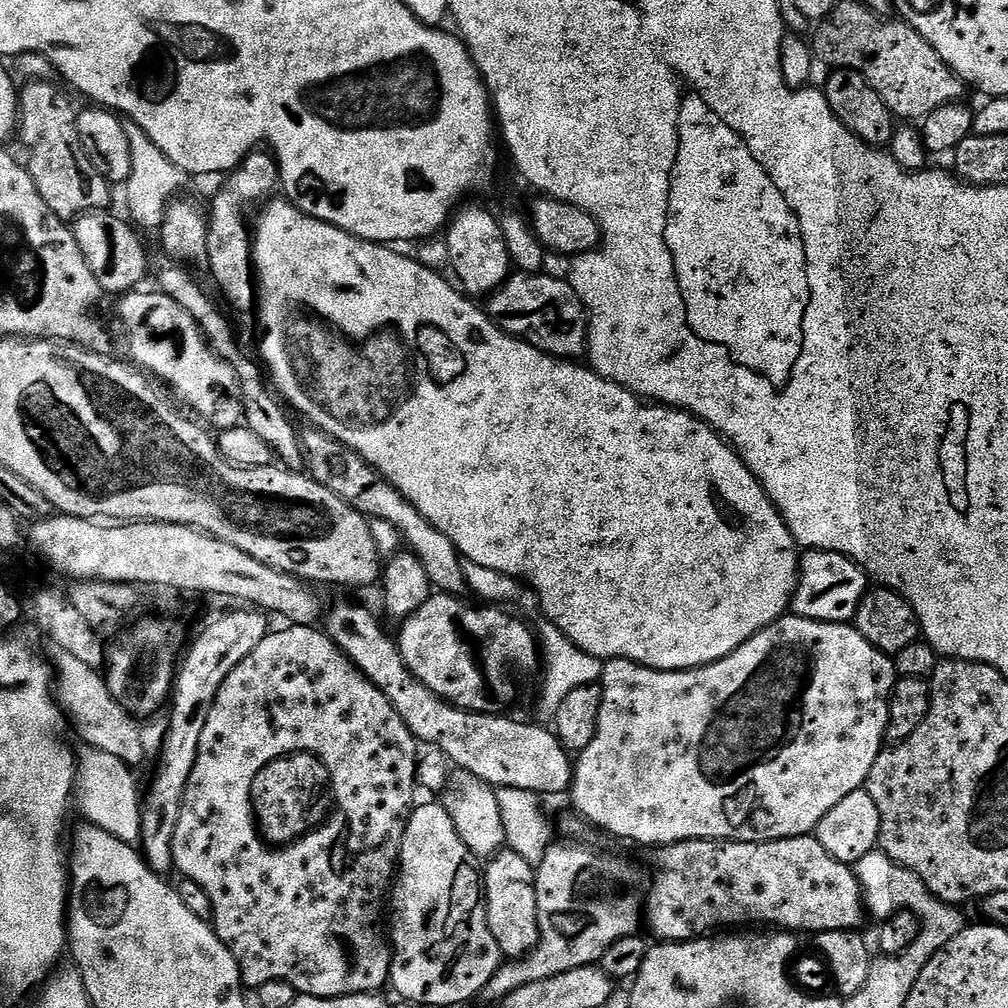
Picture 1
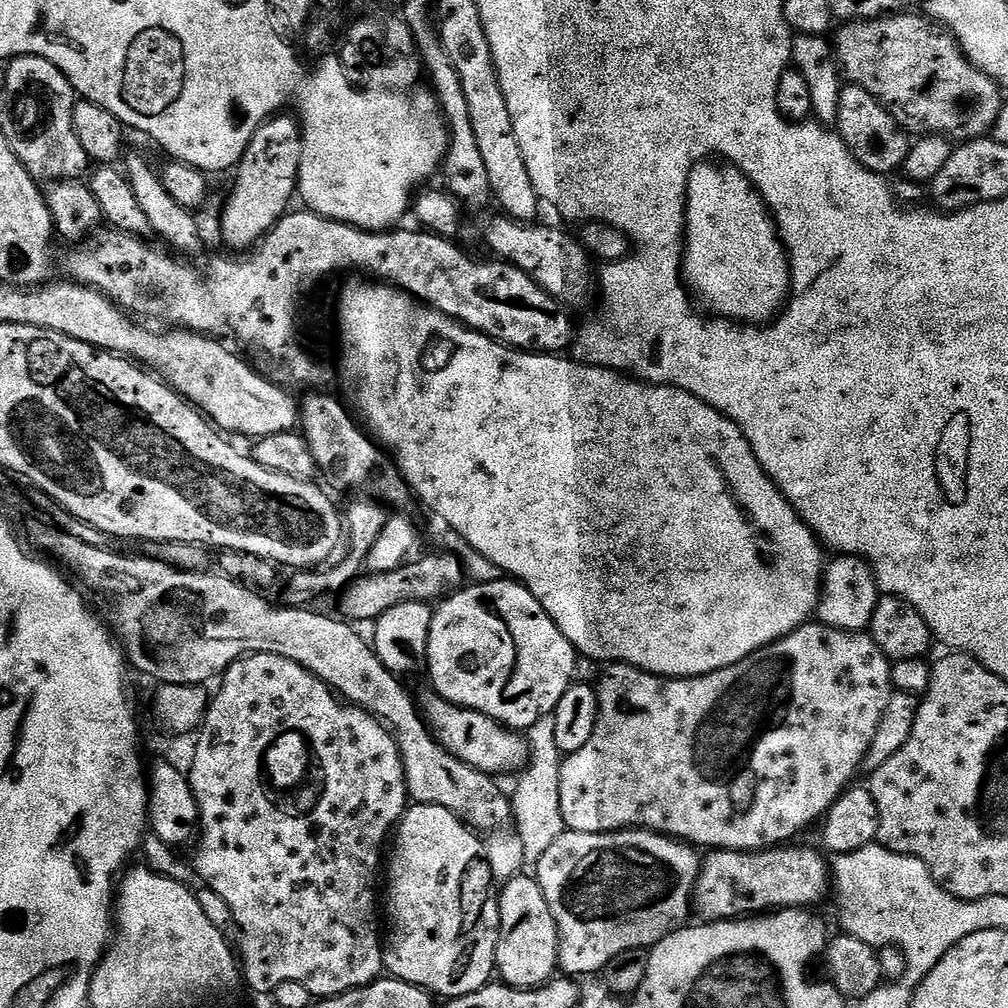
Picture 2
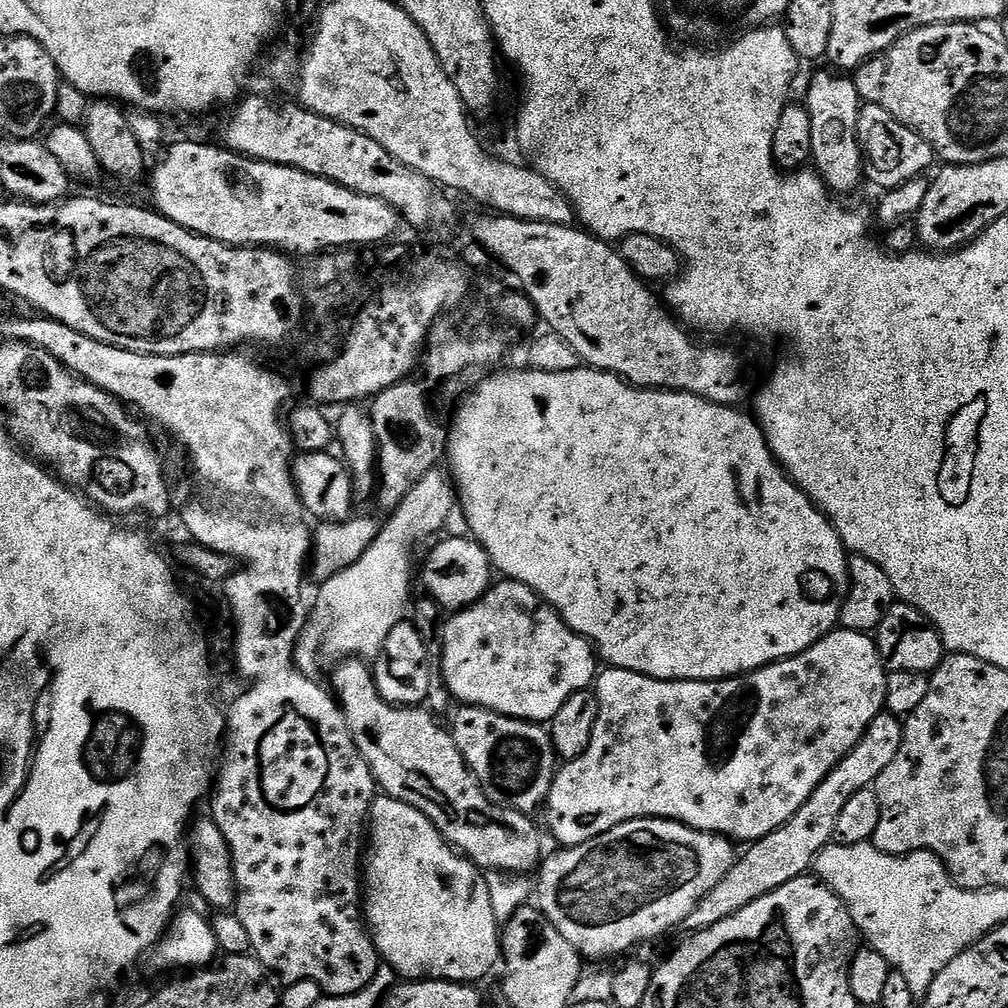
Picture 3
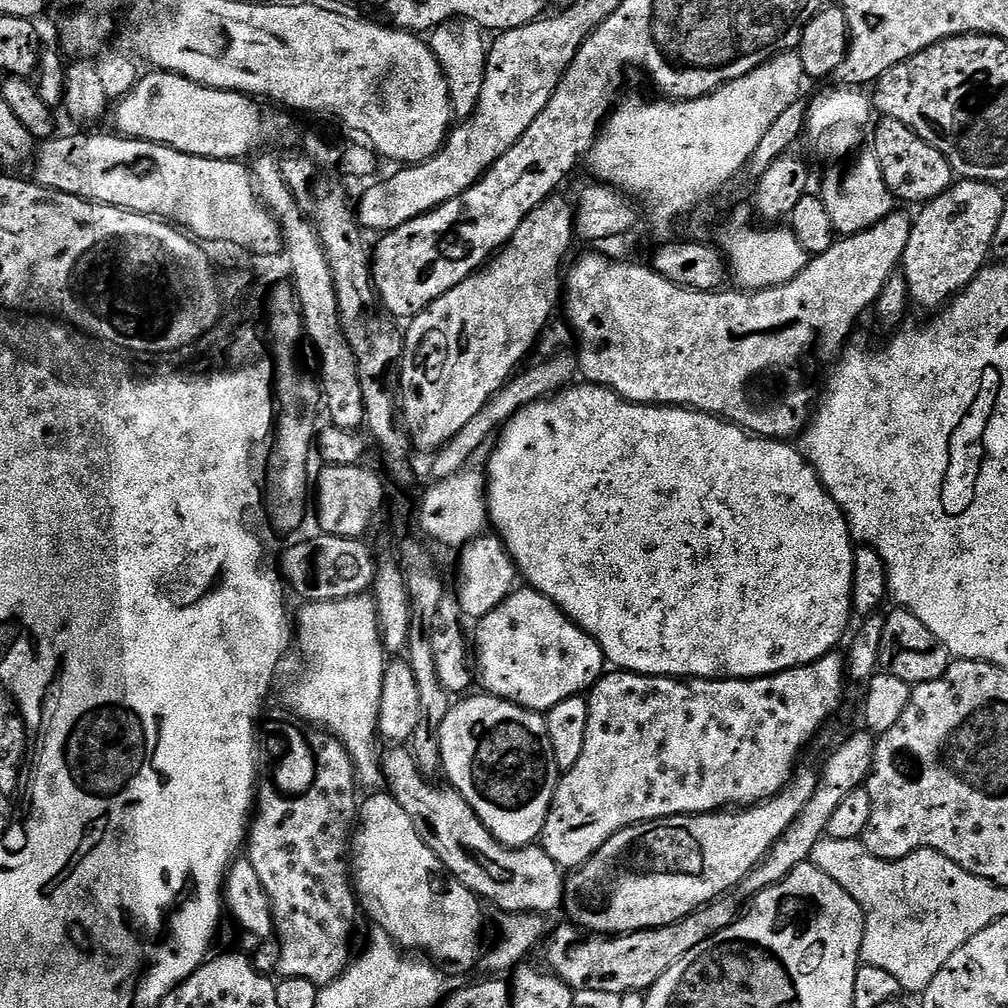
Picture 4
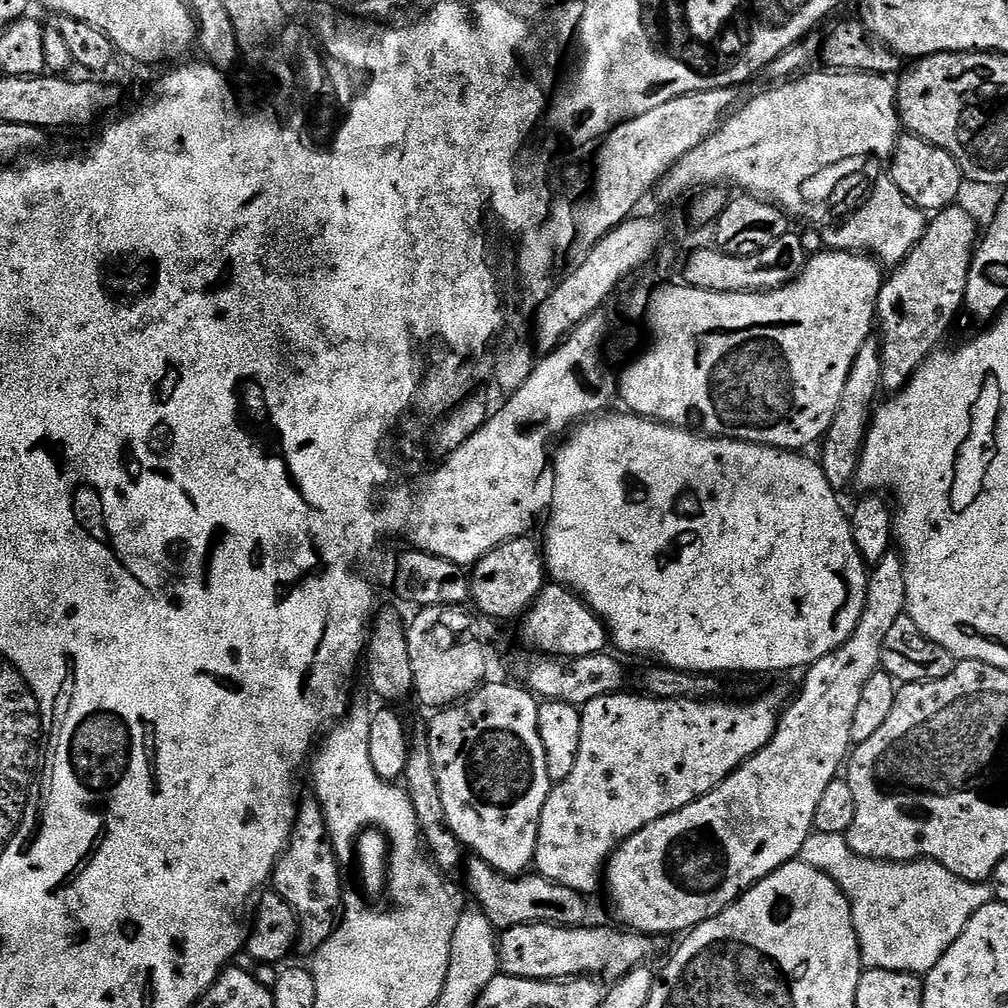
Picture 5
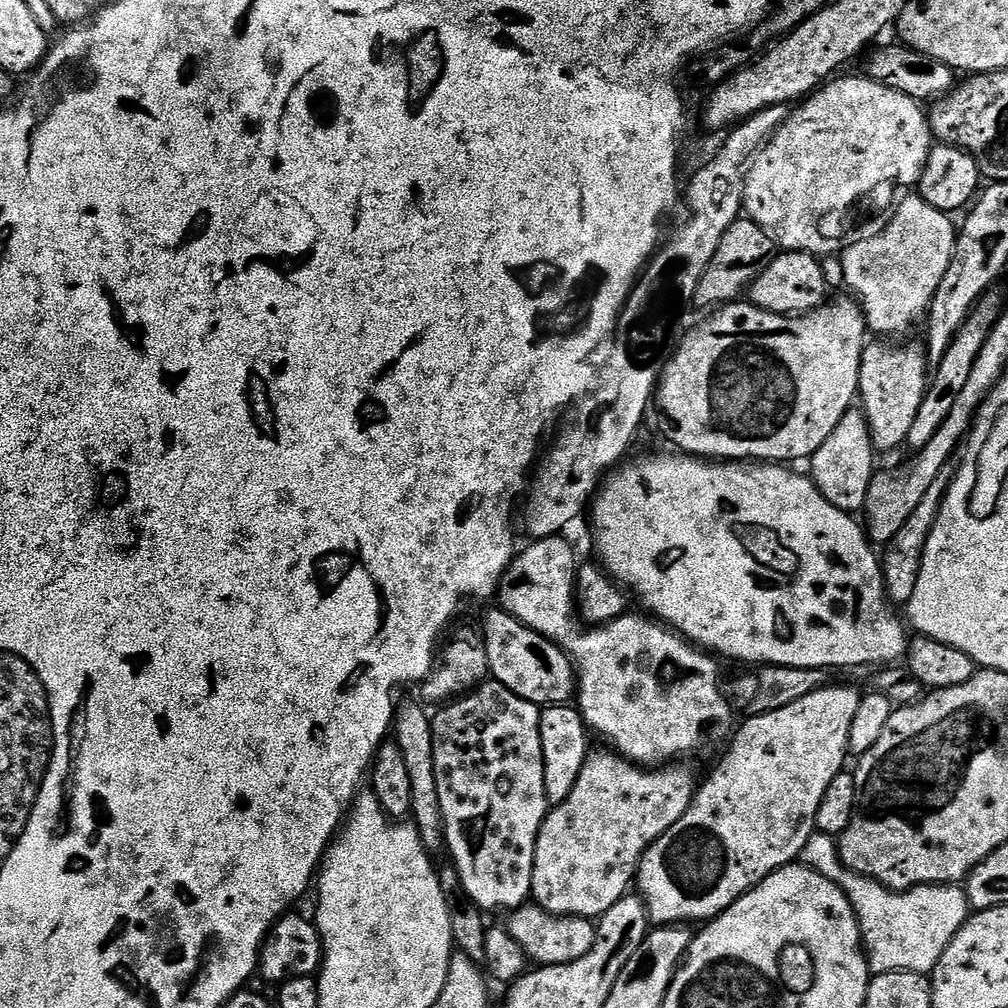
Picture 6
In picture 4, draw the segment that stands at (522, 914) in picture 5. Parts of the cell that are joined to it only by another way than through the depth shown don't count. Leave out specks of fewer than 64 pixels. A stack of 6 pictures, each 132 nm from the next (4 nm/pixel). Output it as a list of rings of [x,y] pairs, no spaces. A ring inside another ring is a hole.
[[[392,746],[392,748],[383,753],[382,756],[382,767],[384,770],[384,779],[386,781],[387,791],[396,799],[398,806],[402,806],[402,810],[406,810],[406,814],[410,814],[410,818],[414,822],[414,826],[418,830],[418,834],[429,844],[432,849],[436,851],[436,855],[440,857],[440,861],[448,867],[448,871],[452,873],[456,879],[463,882],[470,891],[475,892],[477,897],[481,901],[493,904],[494,907],[500,908],[501,913],[514,913],[514,912],[536,912],[543,914],[551,914],[555,908],[559,909],[564,902],[564,885],[566,883],[565,873],[562,871],[559,864],[554,862],[554,858],[550,858],[550,854],[546,854],[546,850],[543,846],[529,846],[526,848],[507,848],[502,842],[498,842],[494,838],[494,834],[490,834],[490,830],[486,830],[486,826],[478,818],[478,814],[474,814],[474,810],[466,802],[466,798],[462,798],[462,794],[457,792],[455,788],[451,786],[443,786],[439,788],[438,785],[432,784],[433,782],[429,777],[425,776],[421,772],[419,765],[416,764],[416,757],[412,754],[407,747],[404,746]]]

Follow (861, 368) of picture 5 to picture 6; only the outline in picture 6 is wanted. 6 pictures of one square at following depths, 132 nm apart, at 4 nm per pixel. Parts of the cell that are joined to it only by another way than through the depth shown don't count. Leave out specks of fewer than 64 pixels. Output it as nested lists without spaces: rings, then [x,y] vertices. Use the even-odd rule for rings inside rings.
[[[853,406],[846,414],[842,414],[842,422],[834,426],[830,438],[826,438],[826,442],[822,442],[822,446],[818,446],[818,450],[810,457],[810,479],[816,483],[816,489],[822,498],[826,498],[826,502],[830,502],[830,506],[856,514],[863,509],[870,482],[878,471],[876,459],[878,453],[872,444],[870,428],[863,411]]]

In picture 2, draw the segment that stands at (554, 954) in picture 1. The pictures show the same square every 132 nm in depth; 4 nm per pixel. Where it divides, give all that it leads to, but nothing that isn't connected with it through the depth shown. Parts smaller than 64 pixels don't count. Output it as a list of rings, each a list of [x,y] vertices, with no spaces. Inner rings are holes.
[[[651,830],[561,833],[534,865],[534,879],[540,884],[546,906],[550,906],[560,939],[559,971],[568,978],[603,973],[610,958],[618,958],[623,952],[650,950],[669,932],[681,927],[688,912],[690,916],[692,892],[700,873],[702,860],[696,852],[687,842]]]

